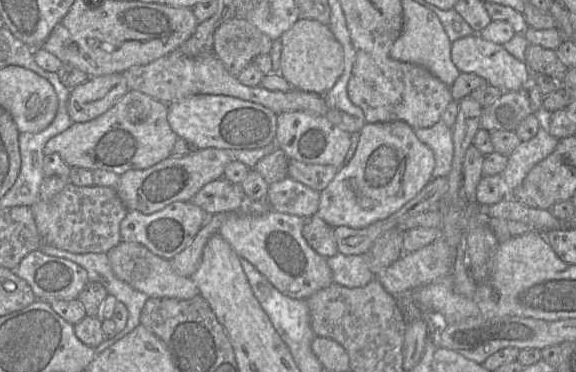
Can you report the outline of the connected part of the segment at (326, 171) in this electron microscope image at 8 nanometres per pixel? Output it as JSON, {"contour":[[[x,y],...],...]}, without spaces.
{"contour":[[[290,159],[287,176],[315,191],[321,192],[332,181],[337,171],[338,168],[330,165],[306,164]]]}

